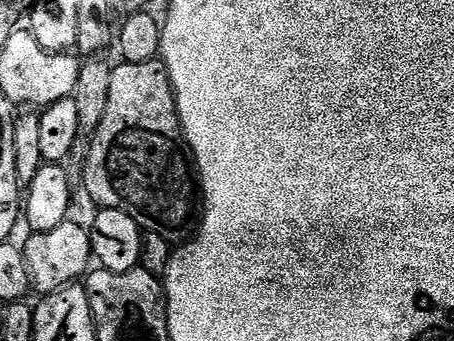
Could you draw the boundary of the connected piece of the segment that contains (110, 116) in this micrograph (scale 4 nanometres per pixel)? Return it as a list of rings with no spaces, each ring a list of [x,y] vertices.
[[[148,59],[145,63],[120,61],[112,67],[106,111],[102,113],[102,121],[89,143],[92,144],[84,163],[84,187],[97,208],[122,209],[130,213],[145,232],[153,231],[165,237],[187,225],[192,210],[198,207],[198,179],[180,129],[172,82],[163,62],[156,59]]]

